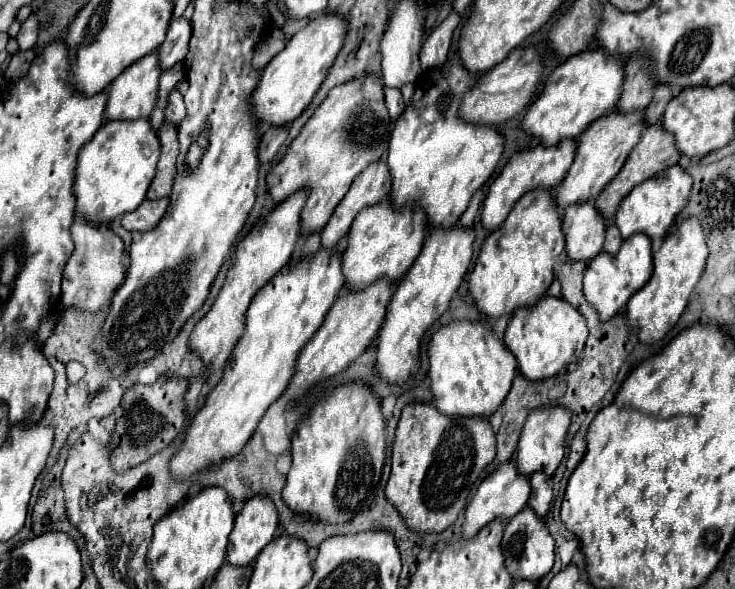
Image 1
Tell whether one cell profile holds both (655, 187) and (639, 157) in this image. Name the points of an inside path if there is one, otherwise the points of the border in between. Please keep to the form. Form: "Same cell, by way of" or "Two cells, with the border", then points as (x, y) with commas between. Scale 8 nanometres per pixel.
Two cells, with the border (612, 222), (620, 207), (620, 202), (638, 184), (679, 164)

